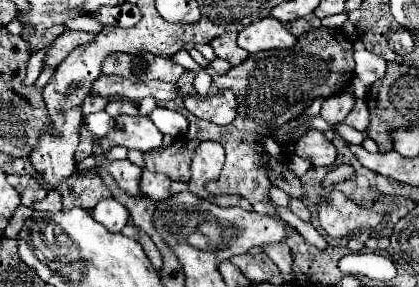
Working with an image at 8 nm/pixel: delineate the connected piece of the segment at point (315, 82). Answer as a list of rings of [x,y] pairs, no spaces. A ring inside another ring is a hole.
[[[319,26],[317,30],[309,30],[299,36],[293,48],[277,50],[277,52],[257,52],[245,60],[245,64],[233,66],[227,74],[217,74],[217,88],[229,88],[237,96],[237,116],[229,126],[217,126],[207,120],[195,118],[187,112],[189,130],[175,138],[175,142],[163,150],[145,152],[145,168],[153,172],[163,172],[171,180],[189,182],[189,164],[191,158],[203,140],[221,142],[227,152],[225,166],[221,176],[215,182],[207,184],[209,194],[239,194],[247,198],[255,212],[269,214],[277,220],[279,214],[275,204],[269,198],[271,182],[265,174],[265,160],[261,158],[263,146],[257,142],[261,136],[271,136],[283,122],[299,116],[307,106],[311,106],[313,98],[317,96],[333,96],[337,94],[353,74],[353,44],[339,28],[325,28]],[[267,122],[267,124],[261,124]]]

